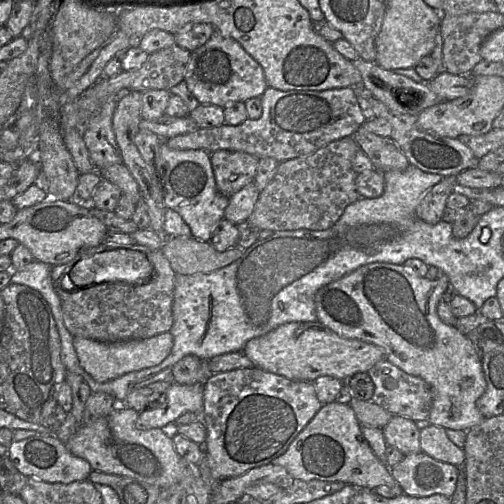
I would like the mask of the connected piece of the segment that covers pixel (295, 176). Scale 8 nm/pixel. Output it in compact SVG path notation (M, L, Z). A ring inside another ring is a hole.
M345 137L320 148L310 155L280 162L272 181L259 193L248 221L259 230L272 232L307 229L327 230L345 208L361 198L355 180L352 160L360 150L352 137Z

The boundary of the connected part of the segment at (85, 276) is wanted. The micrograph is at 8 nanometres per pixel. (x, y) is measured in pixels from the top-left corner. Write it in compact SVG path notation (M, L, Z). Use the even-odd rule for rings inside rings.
M111 248L94 253L77 261L69 272L77 288L105 282L141 284L153 273L147 256L137 250Z

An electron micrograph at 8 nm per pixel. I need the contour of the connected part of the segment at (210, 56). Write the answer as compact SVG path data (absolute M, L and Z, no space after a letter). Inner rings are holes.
M216 30L204 45L191 53L184 81L200 104L223 108L232 102L261 97L268 88L262 66L239 42Z

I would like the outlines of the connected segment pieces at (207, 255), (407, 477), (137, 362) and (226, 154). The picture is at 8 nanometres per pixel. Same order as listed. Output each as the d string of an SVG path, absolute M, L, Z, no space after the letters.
M166 237L162 252L176 274L193 275L210 273L224 268L243 254L243 249L234 246L219 252L208 242L194 237Z
M421 451L404 455L403 459L391 468L391 474L406 495L428 497L440 494L451 498L456 489L459 470L459 467L438 461Z
M170 332L146 339L121 342L101 342L78 336L73 338L73 345L81 367L99 383L108 382L124 374L160 364L170 354L173 344L174 340Z
M218 150L210 154L217 188L227 197L250 183L258 167L258 158L239 151Z

